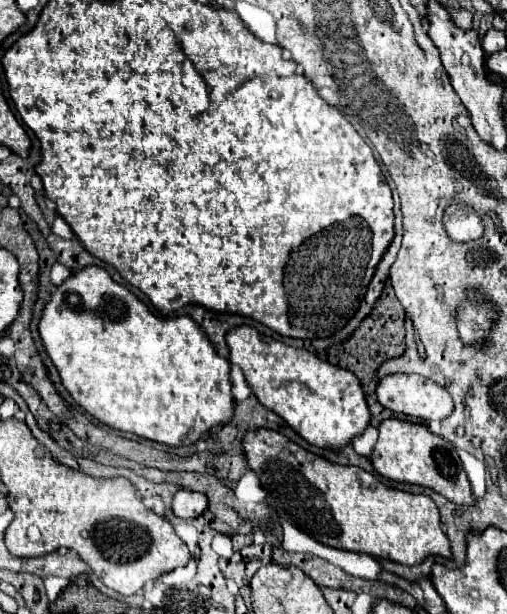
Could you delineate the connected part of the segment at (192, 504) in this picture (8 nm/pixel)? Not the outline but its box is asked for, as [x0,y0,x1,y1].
[171,489,207,519]

